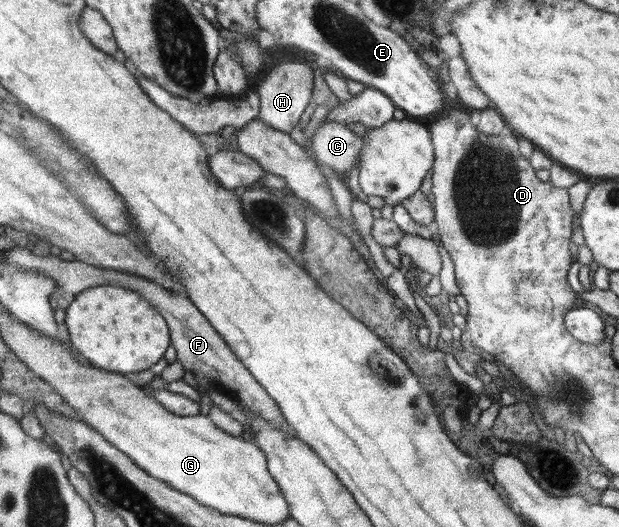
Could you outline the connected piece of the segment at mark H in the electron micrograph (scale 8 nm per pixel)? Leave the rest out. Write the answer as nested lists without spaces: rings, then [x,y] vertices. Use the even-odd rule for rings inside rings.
[[[285,62],[279,66],[273,66],[273,70],[265,76],[258,90],[260,109],[257,118],[263,124],[289,135],[289,132],[298,126],[303,112],[310,104],[309,100],[313,94],[313,70],[305,62]]]

